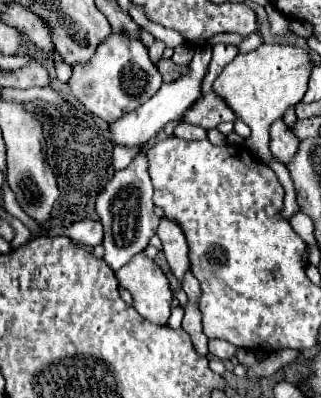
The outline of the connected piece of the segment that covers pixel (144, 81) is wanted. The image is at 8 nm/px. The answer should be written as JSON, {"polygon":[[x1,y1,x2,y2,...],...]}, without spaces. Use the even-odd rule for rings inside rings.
{"polygon":[[112,31,92,55,90,61,72,65,72,77,68,81,74,97,94,115,104,121,116,121,126,111,138,109,148,101,162,85,158,69,148,59,148,49,124,31]]}

